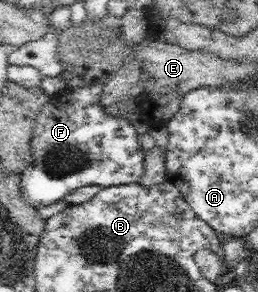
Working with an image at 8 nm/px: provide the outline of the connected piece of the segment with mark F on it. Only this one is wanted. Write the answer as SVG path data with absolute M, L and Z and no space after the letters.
M66 87L51 97L37 115L30 144L33 163L21 172L19 183L23 200L37 211L63 200L78 187L127 185L143 175L145 151L139 145L135 126L123 117L105 113L100 105L103 87Z

